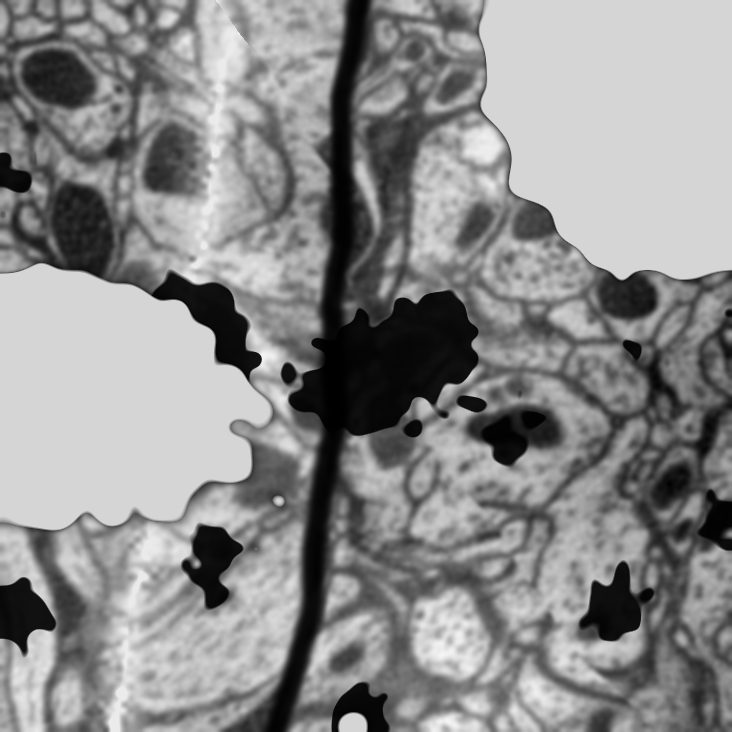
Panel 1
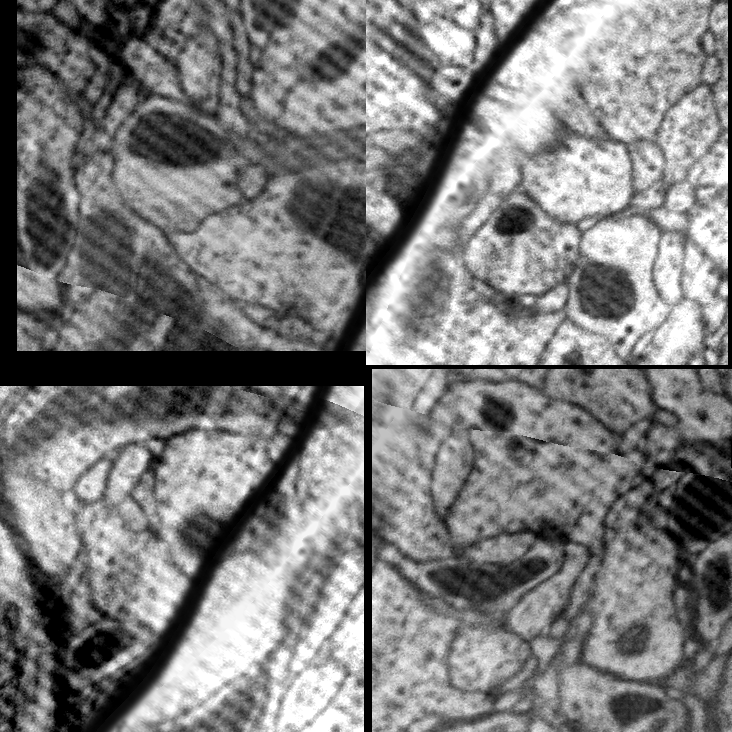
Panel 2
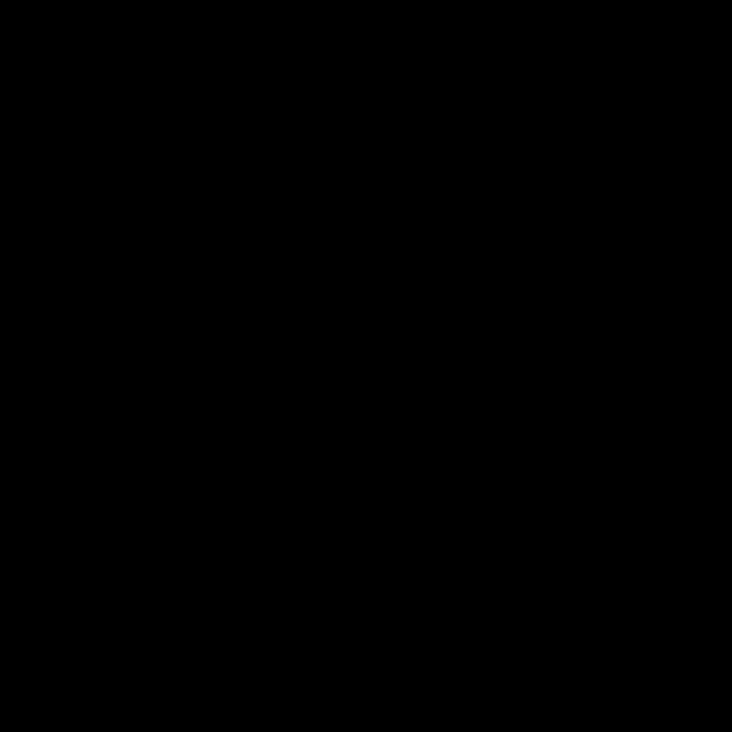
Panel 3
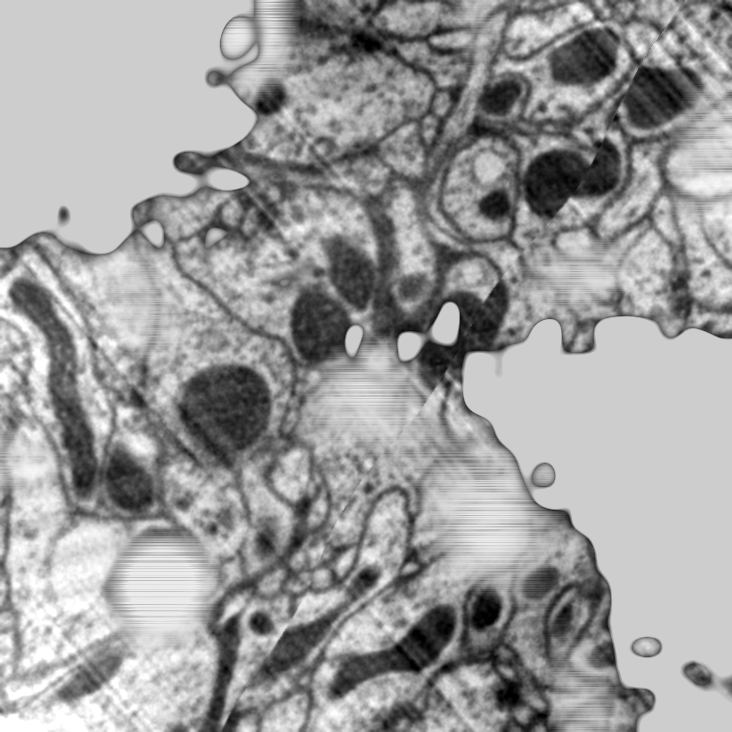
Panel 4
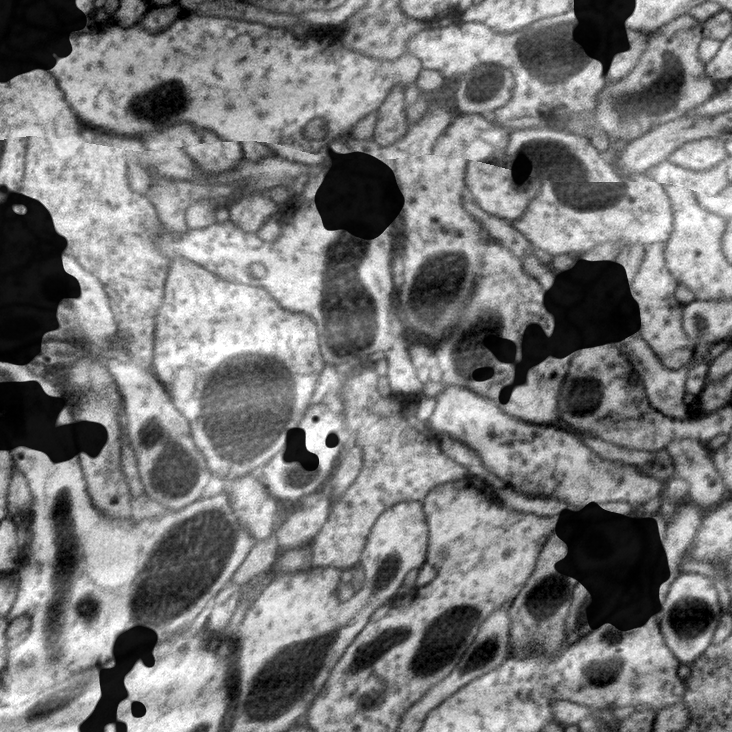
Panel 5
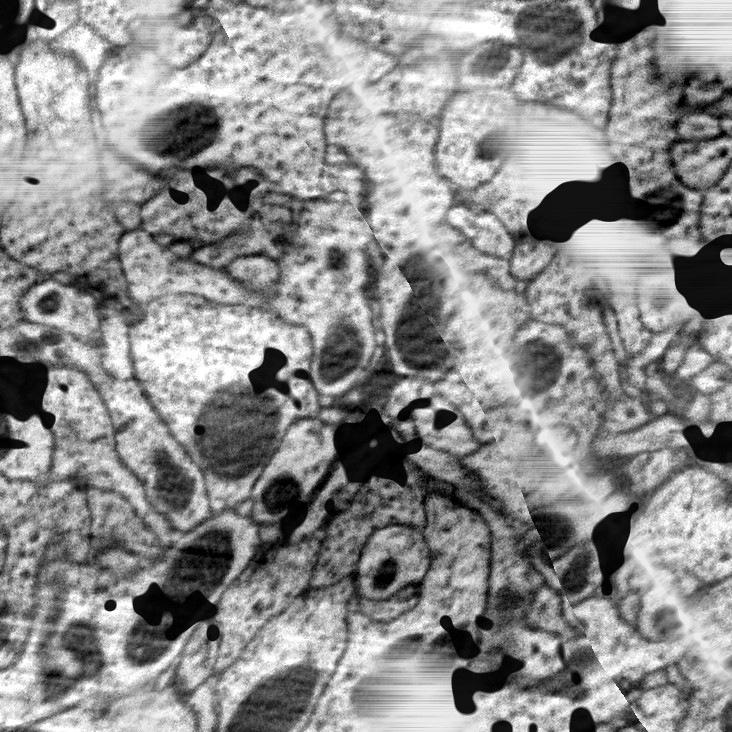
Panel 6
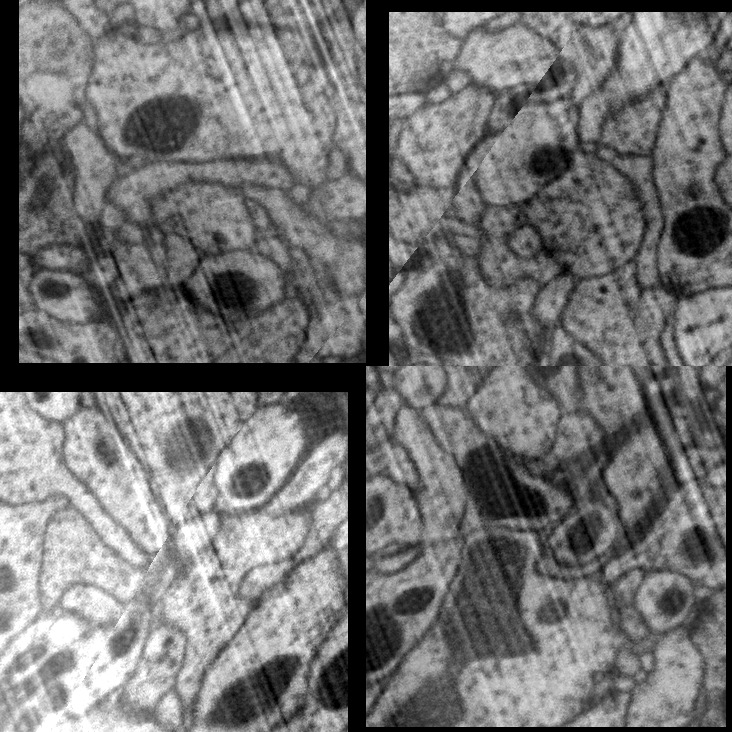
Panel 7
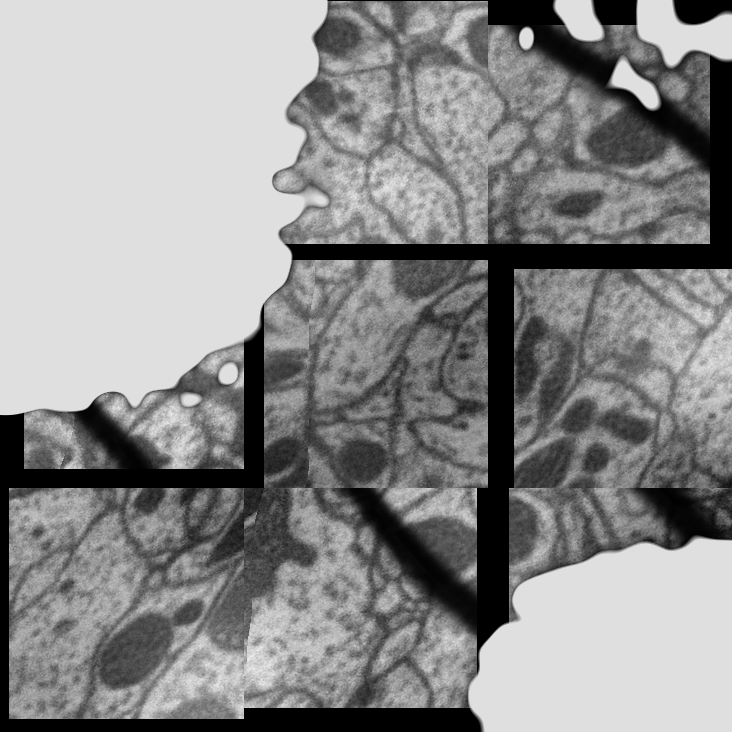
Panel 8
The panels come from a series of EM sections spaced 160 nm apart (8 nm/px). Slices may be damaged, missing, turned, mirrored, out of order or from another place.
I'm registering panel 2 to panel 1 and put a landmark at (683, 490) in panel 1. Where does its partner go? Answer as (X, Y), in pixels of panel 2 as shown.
(720, 510)

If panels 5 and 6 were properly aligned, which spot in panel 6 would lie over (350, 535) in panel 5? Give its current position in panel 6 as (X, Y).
(345, 557)

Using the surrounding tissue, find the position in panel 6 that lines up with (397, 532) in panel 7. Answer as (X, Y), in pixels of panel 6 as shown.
(408, 575)

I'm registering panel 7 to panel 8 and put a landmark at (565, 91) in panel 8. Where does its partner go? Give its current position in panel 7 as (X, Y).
(82, 88)

